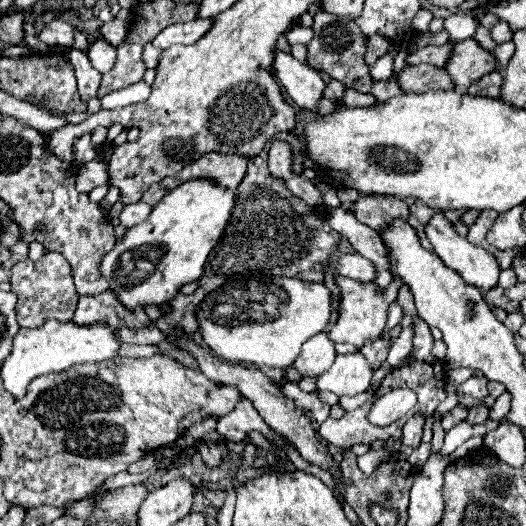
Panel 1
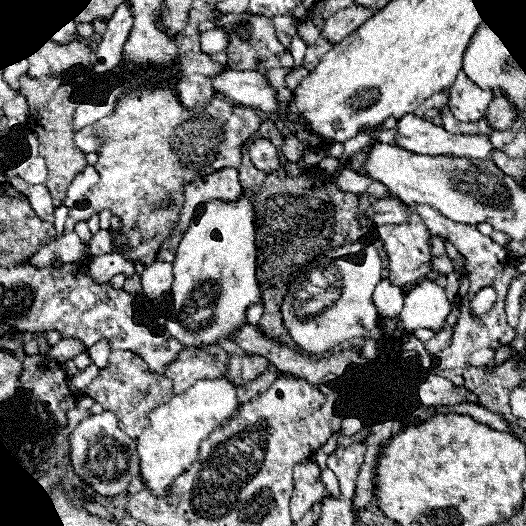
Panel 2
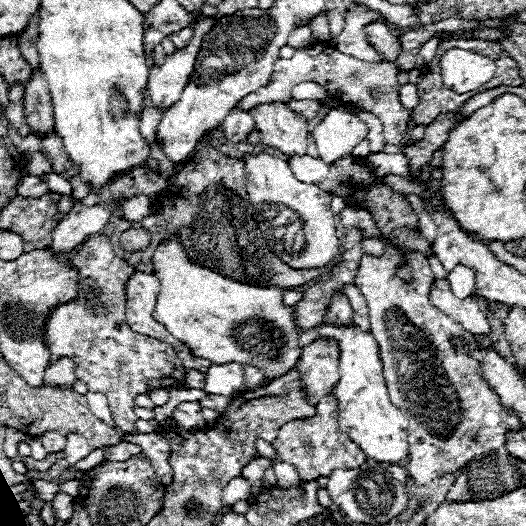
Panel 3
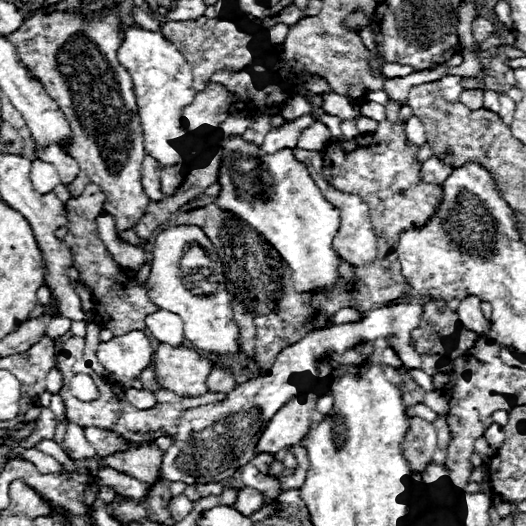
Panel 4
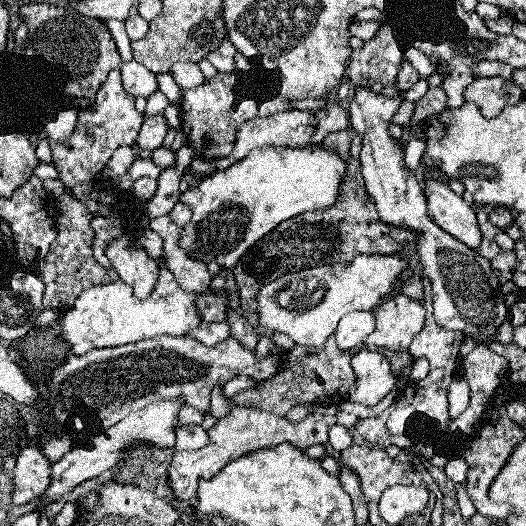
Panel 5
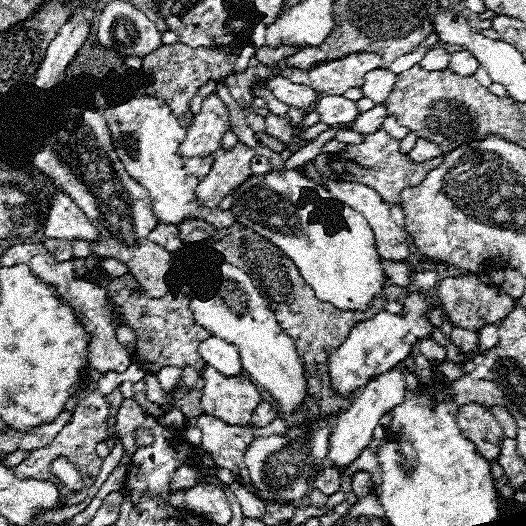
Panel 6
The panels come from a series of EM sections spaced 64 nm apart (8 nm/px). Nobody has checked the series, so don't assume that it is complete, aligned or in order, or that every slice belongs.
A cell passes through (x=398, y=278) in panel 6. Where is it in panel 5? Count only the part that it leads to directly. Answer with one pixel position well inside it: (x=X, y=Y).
(x=334, y=119)

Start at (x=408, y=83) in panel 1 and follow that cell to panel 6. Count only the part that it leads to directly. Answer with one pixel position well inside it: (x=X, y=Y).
(x=477, y=424)

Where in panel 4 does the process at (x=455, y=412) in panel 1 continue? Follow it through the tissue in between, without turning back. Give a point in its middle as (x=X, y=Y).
(x=72, y=438)

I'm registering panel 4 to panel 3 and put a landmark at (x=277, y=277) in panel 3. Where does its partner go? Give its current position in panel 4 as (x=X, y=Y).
(x=216, y=218)

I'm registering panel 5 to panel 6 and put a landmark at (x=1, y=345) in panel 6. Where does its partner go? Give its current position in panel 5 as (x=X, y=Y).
(x=266, y=525)

